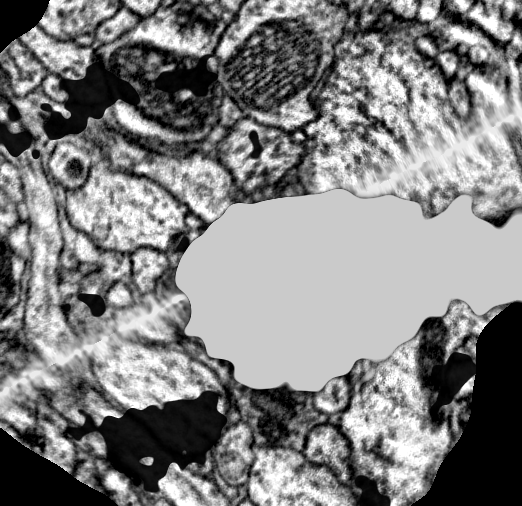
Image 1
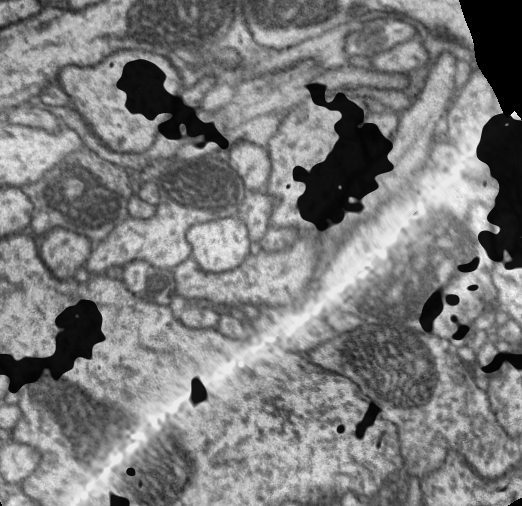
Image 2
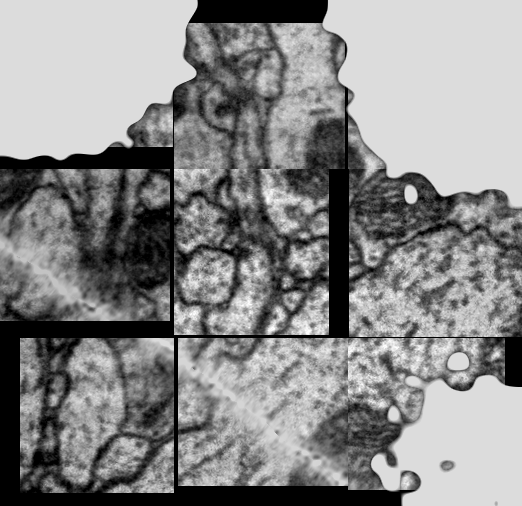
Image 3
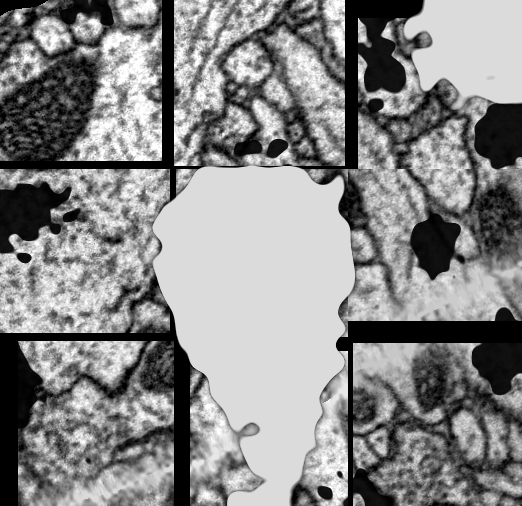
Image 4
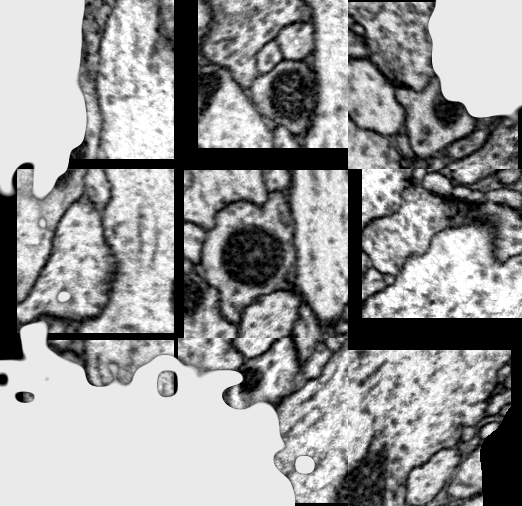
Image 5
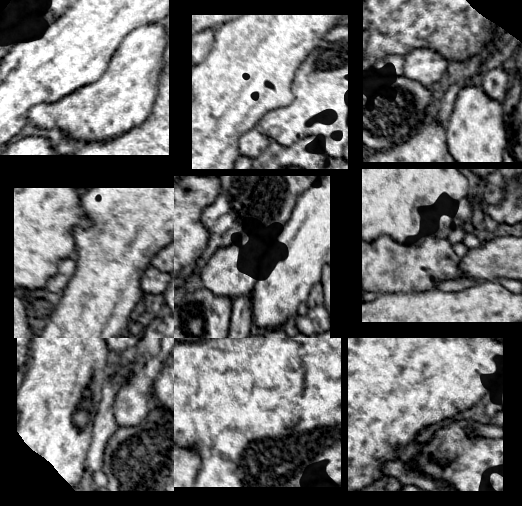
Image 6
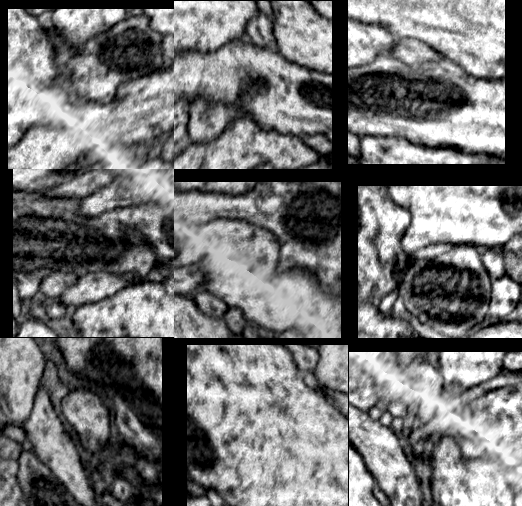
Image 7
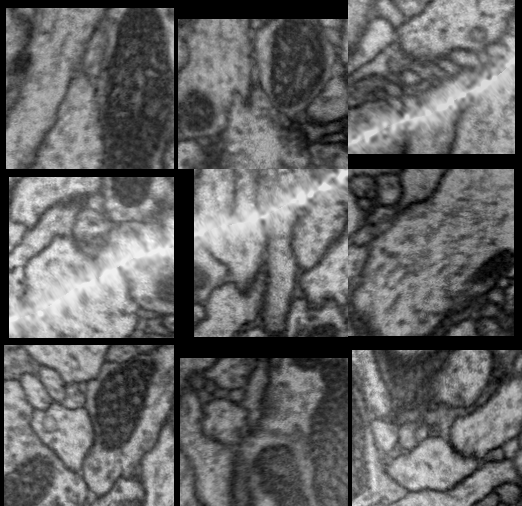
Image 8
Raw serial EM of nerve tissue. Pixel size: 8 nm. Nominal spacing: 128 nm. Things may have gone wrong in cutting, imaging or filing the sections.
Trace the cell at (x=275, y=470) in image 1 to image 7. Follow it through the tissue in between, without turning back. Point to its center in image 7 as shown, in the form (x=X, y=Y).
(x=194, y=8)

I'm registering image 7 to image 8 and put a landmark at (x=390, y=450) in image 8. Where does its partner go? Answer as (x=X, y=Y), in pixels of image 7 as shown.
(x=55, y=297)

